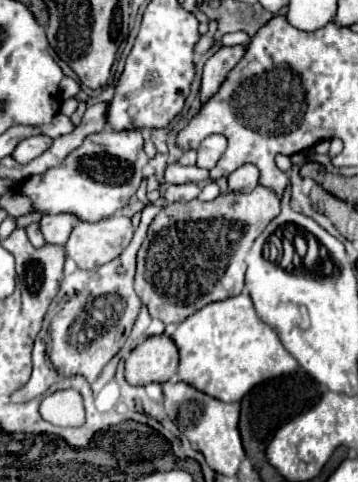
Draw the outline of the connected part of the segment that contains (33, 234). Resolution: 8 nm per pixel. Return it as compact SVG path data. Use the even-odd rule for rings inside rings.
M30 223L26 227L26 233L28 233L28 239L34 247L42 247L44 245L44 237L42 237L42 231L40 231L40 225L38 223Z

